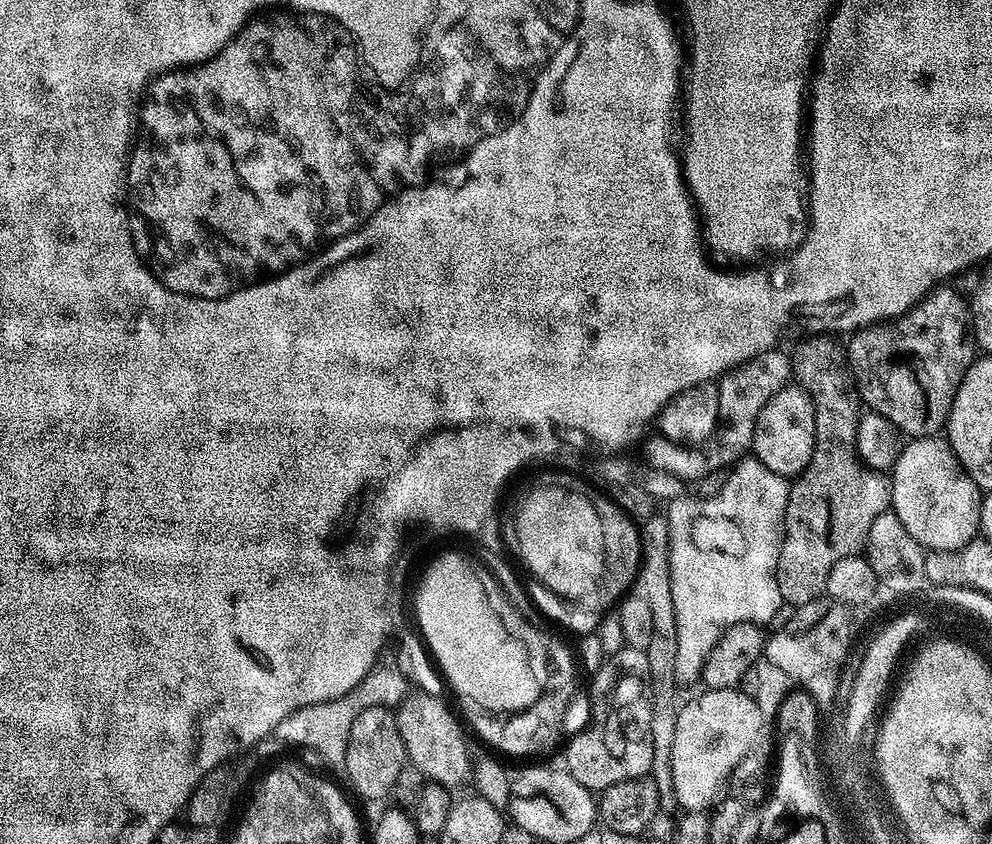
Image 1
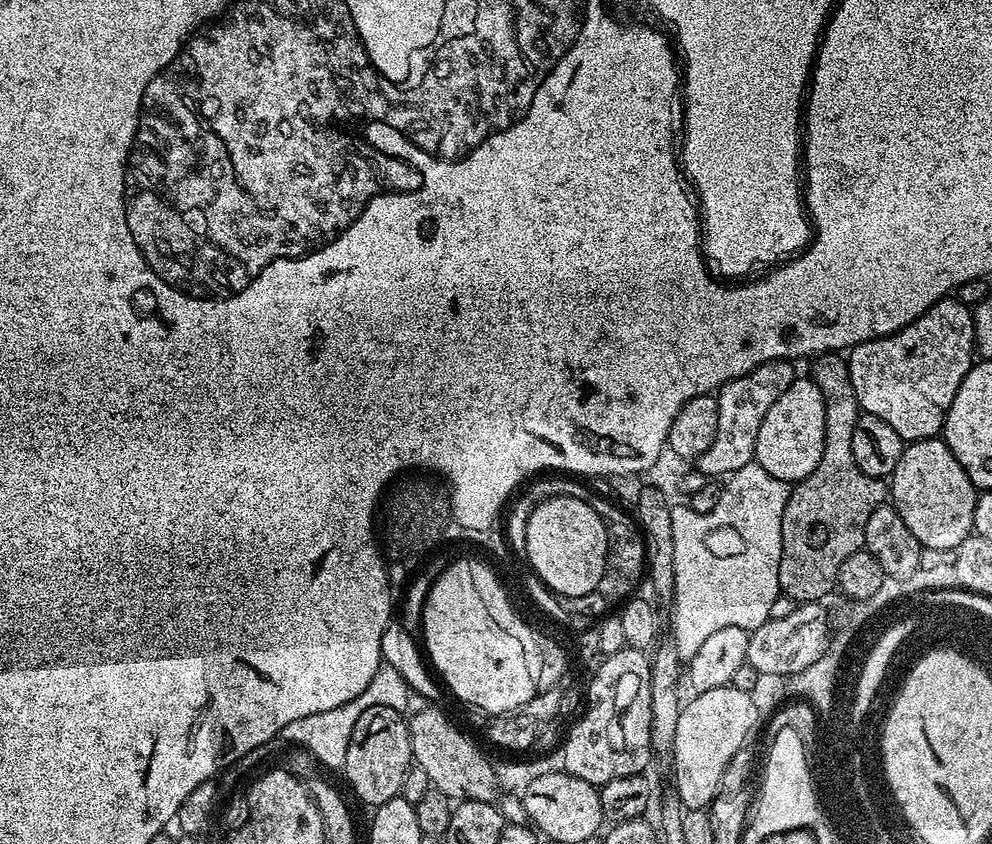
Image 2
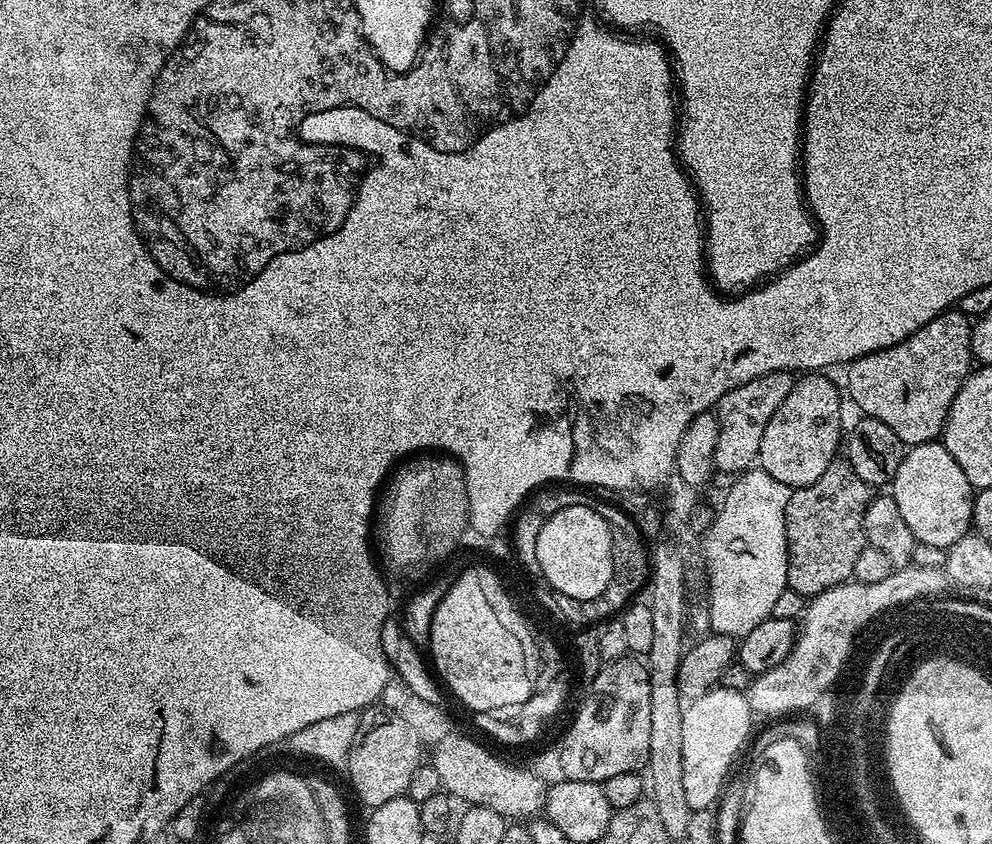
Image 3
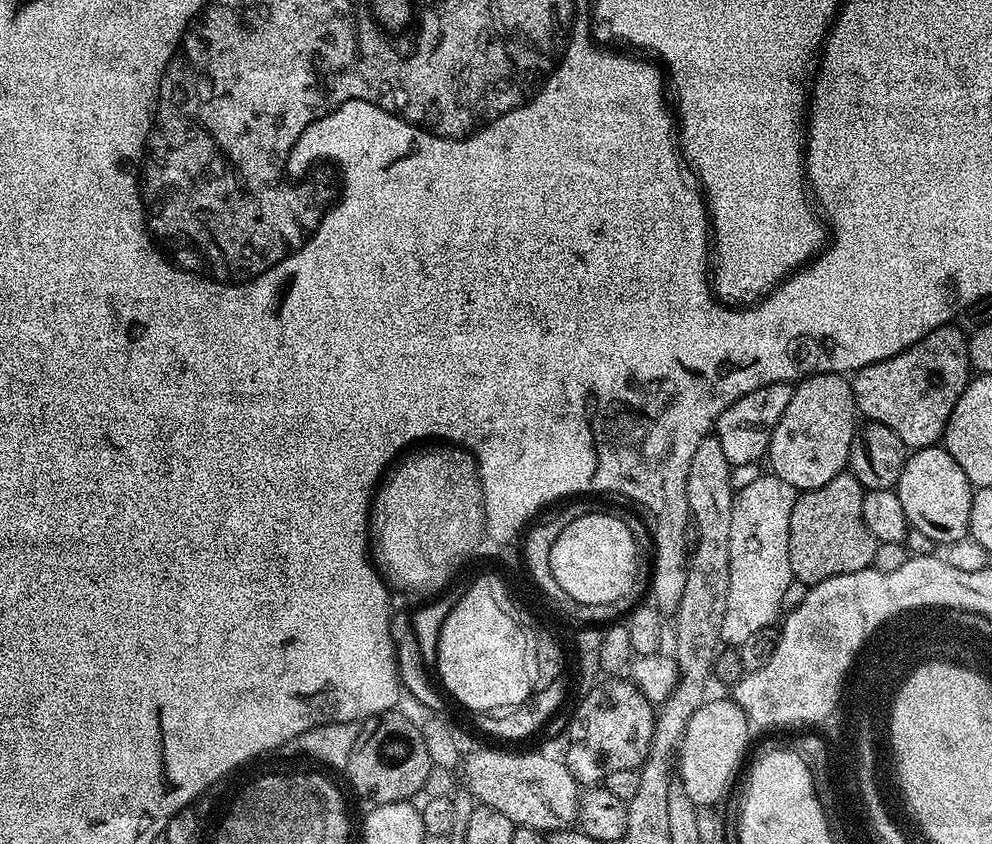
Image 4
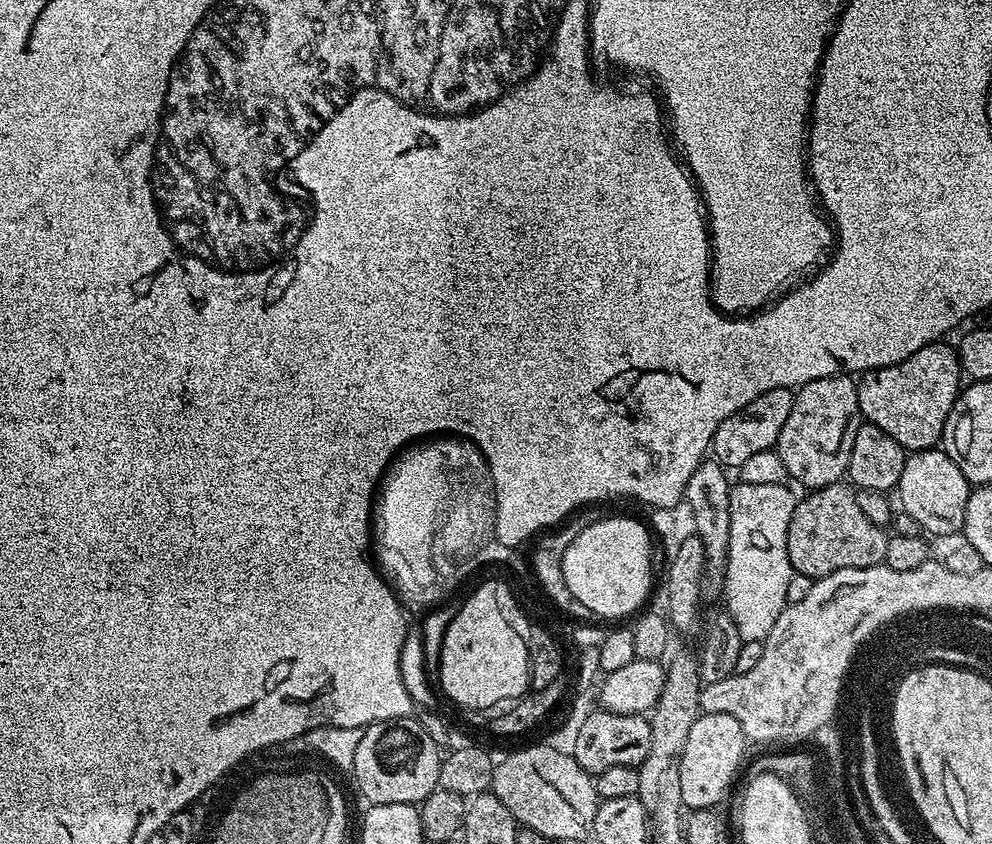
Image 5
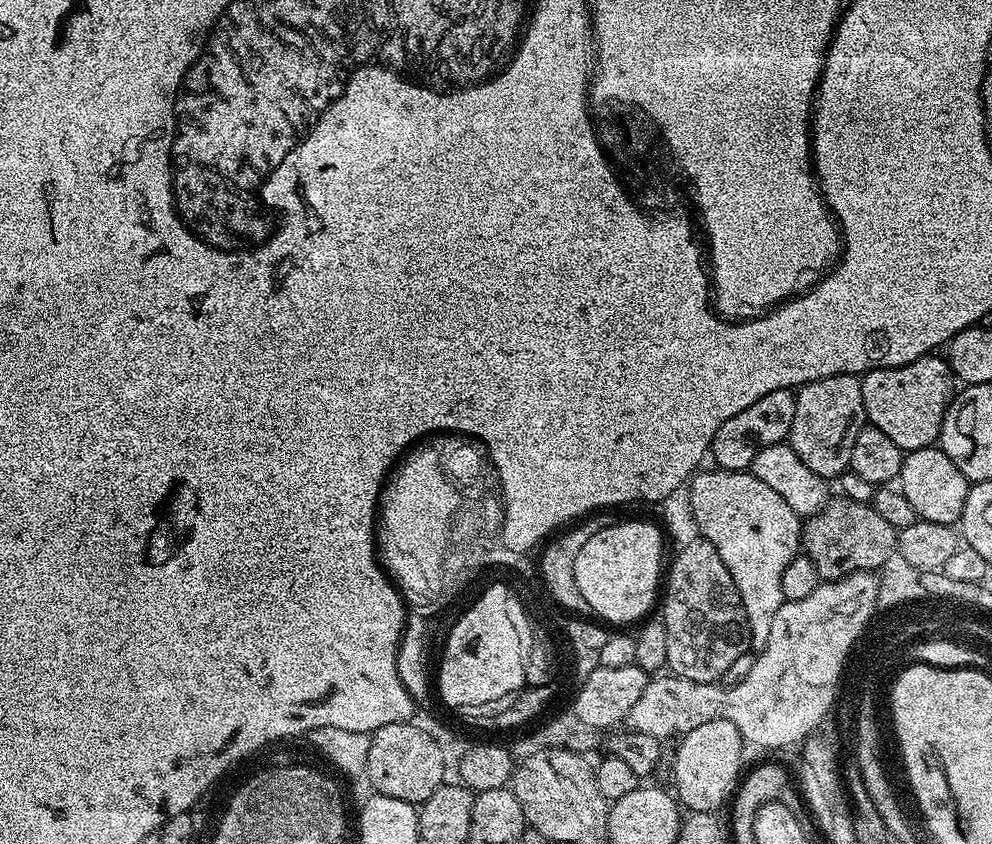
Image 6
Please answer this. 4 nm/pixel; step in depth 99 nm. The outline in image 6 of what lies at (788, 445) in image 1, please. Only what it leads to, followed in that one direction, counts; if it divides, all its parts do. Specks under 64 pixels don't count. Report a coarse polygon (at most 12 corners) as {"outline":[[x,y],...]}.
{"outline":[[861,377],[800,385],[786,443],[814,474],[849,471]]}

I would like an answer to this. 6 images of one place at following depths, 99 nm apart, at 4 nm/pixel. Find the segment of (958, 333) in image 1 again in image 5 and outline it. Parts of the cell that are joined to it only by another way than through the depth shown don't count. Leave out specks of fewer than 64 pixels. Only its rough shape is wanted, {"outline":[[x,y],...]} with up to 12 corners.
{"outline":[[955,347],[859,377],[861,417],[909,453],[941,443],[962,391]]}

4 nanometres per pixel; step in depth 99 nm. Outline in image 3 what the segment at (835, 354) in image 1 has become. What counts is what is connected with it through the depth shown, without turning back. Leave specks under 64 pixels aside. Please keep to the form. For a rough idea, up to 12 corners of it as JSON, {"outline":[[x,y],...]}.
{"outline":[[847,458],[786,502],[788,587],[852,580],[873,485]]}

